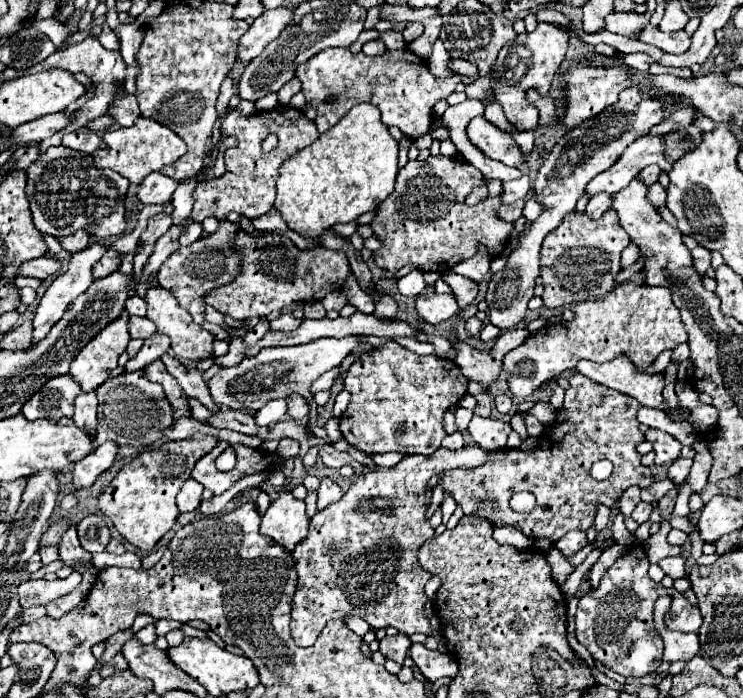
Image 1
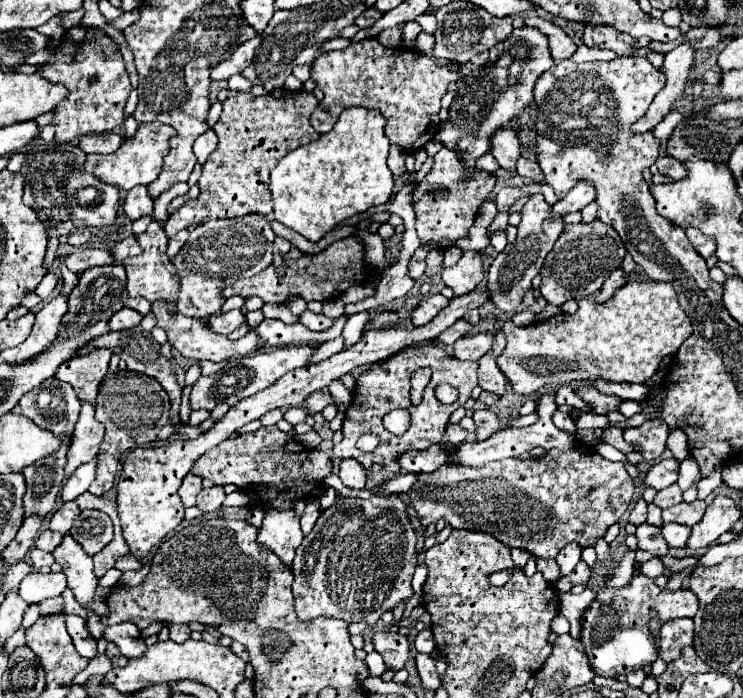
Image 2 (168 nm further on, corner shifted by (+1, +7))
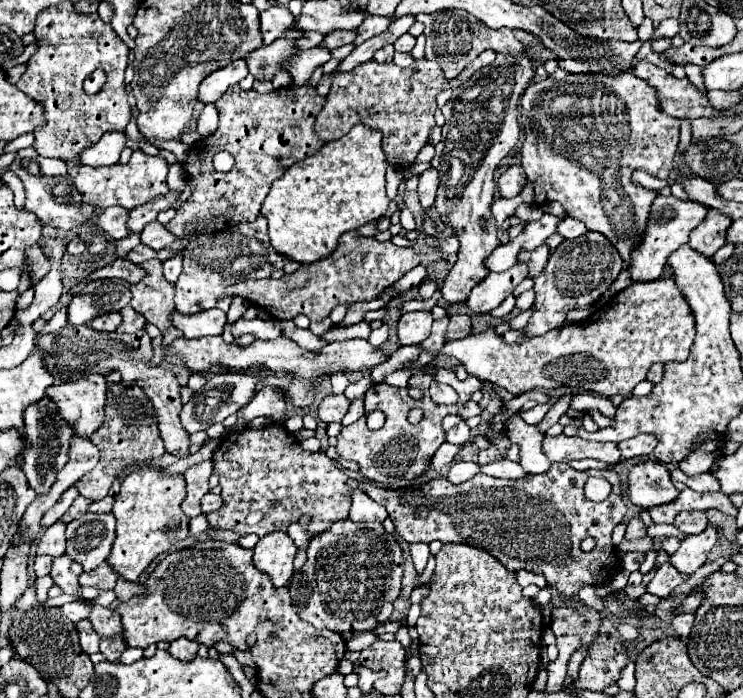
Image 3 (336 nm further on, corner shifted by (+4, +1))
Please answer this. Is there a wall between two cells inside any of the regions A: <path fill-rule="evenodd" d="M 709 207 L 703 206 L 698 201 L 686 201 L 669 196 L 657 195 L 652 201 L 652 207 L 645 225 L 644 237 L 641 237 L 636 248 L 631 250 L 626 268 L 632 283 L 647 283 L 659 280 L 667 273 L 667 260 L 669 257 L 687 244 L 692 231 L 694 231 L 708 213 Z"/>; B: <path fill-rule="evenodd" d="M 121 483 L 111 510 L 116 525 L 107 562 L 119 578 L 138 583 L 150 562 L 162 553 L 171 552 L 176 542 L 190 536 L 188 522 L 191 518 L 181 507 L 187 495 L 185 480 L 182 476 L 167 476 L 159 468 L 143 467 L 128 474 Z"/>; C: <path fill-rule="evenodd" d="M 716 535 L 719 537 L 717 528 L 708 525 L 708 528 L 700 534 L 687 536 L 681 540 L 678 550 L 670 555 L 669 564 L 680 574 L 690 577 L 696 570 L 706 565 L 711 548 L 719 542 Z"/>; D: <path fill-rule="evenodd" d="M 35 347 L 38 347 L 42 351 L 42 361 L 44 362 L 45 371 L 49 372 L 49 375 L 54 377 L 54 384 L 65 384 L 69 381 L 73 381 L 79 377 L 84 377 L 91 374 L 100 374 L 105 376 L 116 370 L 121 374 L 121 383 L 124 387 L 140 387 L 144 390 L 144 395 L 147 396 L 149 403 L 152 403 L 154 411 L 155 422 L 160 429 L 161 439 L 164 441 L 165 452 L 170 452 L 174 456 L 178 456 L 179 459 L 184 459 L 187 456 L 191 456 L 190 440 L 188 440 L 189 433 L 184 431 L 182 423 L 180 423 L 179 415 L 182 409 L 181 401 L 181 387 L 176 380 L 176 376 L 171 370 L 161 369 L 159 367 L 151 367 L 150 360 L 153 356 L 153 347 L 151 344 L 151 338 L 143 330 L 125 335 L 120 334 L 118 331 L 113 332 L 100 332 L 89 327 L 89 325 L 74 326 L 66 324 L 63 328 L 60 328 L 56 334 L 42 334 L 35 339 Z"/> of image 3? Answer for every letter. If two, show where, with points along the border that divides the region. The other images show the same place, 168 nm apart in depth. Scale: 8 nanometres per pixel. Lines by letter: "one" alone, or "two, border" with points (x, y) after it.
A: one
B: one
C: one
D: one

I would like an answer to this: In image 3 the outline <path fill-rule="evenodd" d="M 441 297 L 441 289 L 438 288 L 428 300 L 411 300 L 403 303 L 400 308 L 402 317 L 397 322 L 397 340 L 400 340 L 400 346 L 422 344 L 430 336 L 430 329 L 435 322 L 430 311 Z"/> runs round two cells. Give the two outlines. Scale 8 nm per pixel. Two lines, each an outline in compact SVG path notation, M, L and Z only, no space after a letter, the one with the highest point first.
M438 288L434 294L432 294L431 298L428 300L411 300L406 301L403 303L402 307L400 308L401 315L405 314L406 312L415 312L415 311L431 311L435 305L438 304L439 300L441 299L441 289Z
M429 311L406 312L397 322L398 339L400 346L422 344L428 336L435 320Z

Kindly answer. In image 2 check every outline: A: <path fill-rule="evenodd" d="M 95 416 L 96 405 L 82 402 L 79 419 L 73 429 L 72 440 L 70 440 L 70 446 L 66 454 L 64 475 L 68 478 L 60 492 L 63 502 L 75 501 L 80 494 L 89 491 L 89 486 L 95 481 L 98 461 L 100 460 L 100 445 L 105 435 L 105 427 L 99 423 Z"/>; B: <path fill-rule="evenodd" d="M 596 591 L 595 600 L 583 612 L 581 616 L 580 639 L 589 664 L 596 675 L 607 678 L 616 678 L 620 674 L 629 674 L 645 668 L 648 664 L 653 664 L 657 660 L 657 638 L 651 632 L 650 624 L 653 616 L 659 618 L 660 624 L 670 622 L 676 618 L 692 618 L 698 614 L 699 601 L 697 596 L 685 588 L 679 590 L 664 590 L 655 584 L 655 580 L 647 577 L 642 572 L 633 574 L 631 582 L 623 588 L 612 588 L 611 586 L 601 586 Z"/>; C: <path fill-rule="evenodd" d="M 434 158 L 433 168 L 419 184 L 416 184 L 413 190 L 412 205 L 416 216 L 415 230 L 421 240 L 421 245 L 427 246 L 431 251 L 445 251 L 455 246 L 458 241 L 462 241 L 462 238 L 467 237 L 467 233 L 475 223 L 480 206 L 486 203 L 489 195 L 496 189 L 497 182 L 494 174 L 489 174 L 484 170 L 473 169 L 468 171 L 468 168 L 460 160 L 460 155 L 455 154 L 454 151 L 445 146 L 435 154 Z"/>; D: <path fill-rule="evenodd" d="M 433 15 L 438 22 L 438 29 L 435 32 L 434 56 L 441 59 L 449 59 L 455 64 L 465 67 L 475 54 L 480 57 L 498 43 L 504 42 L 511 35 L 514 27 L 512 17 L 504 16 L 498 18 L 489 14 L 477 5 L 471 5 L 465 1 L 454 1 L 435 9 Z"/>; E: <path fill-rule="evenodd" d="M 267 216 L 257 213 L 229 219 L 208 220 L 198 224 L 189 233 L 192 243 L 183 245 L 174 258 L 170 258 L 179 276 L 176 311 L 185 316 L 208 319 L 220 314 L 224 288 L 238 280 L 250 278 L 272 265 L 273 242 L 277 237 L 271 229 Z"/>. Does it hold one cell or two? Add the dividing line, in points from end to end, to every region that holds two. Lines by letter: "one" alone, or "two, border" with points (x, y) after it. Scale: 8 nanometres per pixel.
A: two, border (98, 456), (95, 454), (89, 460), (81, 463), (68, 477)
B: one
C: one
D: one
E: one

